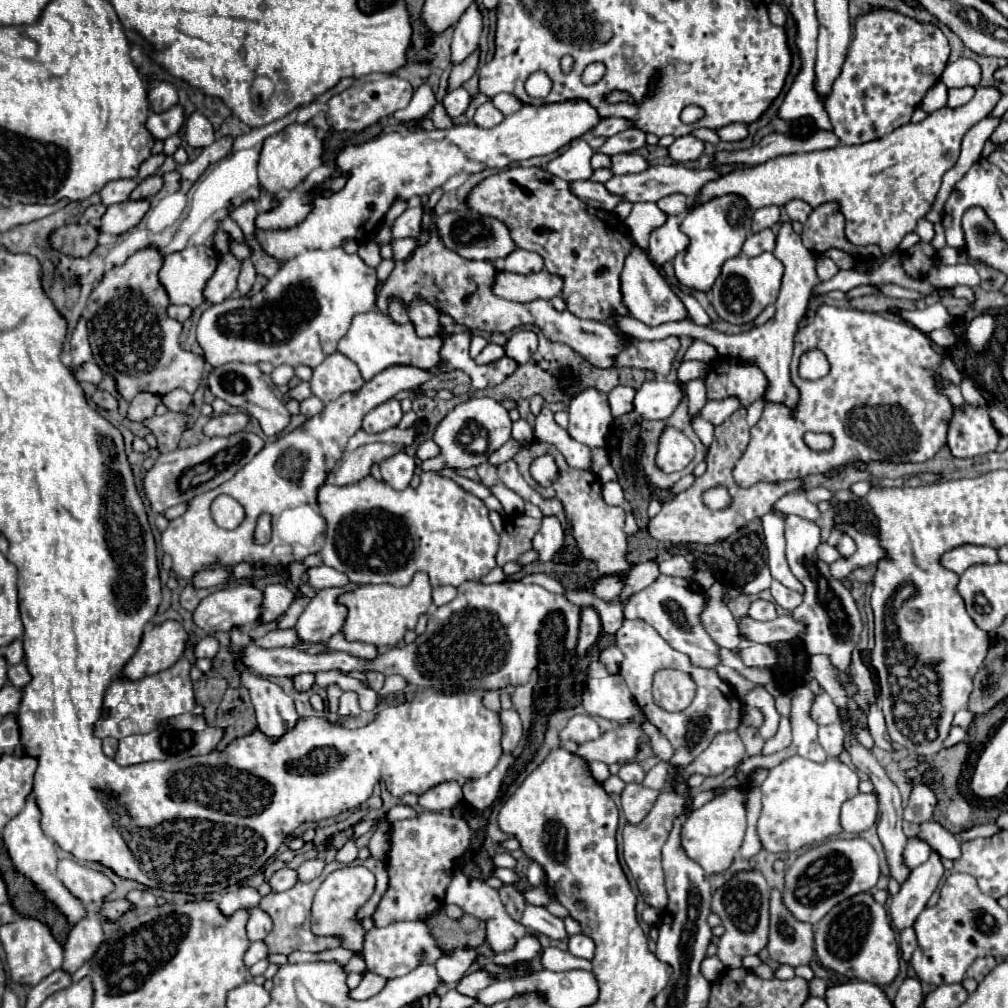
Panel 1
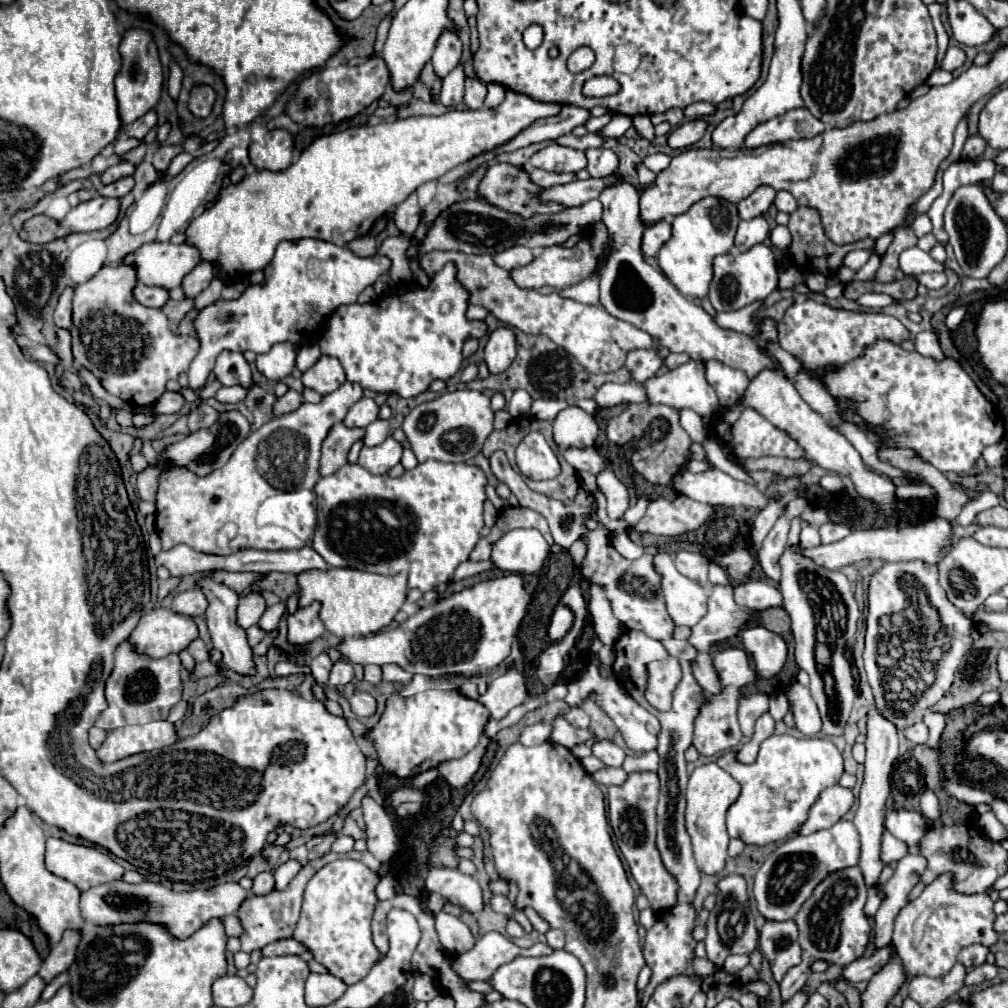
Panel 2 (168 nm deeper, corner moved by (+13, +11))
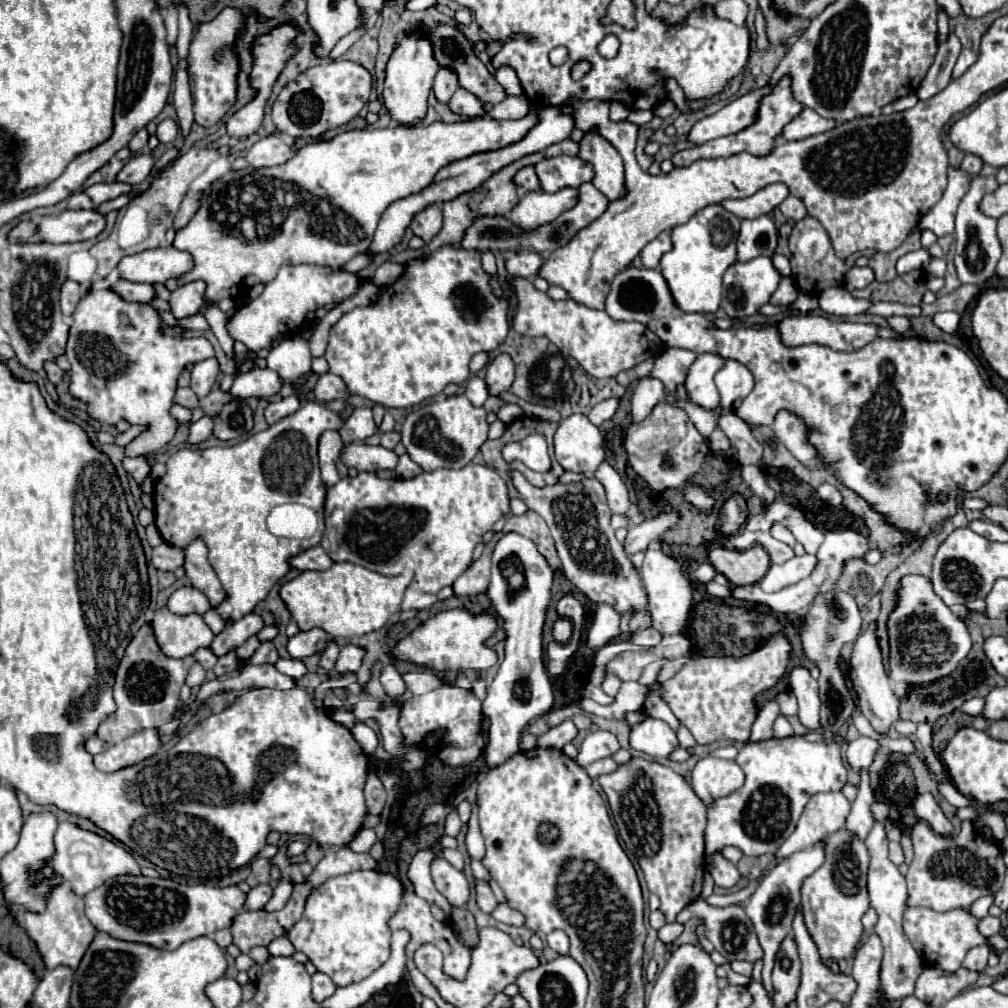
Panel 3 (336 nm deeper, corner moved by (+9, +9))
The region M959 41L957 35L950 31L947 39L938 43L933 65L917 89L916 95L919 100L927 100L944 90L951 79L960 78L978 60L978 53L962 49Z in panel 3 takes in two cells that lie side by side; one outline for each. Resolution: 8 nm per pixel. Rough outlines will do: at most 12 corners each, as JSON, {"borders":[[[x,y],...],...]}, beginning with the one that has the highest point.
{"borders":[[[950,31],[938,43],[933,65],[923,78],[917,98],[927,100],[944,90],[962,52]],[[962,49],[952,71],[960,78],[978,60],[978,53]]]}

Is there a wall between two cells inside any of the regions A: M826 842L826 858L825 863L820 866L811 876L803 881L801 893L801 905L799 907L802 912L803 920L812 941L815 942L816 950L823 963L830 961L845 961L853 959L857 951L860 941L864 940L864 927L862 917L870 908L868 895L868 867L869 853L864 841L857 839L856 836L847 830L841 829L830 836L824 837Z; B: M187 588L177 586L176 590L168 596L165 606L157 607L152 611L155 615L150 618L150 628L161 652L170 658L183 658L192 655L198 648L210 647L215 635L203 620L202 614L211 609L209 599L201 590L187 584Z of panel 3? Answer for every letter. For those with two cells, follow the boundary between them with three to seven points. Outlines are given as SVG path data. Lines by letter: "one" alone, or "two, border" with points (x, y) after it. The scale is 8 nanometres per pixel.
A: one
B: two, border (165, 605), (173, 613), (185, 614), (193, 612), (201, 615)

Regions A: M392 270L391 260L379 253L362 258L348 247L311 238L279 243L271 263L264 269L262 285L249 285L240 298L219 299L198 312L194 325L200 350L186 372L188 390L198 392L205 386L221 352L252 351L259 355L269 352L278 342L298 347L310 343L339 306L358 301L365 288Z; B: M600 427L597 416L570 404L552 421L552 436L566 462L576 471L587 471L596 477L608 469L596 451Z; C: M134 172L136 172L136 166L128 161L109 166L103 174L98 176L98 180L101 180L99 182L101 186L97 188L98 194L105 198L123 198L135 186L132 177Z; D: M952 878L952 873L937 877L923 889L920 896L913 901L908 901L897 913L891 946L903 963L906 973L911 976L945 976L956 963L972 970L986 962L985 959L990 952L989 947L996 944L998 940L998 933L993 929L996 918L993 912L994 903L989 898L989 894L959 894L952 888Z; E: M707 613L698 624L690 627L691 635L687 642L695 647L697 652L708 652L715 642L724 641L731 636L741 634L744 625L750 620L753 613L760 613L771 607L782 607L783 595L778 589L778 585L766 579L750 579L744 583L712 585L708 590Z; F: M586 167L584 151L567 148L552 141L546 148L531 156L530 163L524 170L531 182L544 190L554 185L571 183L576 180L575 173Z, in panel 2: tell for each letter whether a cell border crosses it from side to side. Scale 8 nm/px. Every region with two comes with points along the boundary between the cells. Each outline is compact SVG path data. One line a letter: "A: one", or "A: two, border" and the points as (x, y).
A: one
B: two, border (594, 446), (584, 448), (568, 447), (560, 452)
C: two, border (131, 177), (129, 175), (121, 177), (101, 185)
D: two, border (988, 947), (980, 943), (970, 943), (958, 953), (956, 957), (958, 962)
E: two, border (734, 584), (733, 600), (743, 608), (754, 612)
F: two, border (529, 164), (551, 172), (574, 173)

